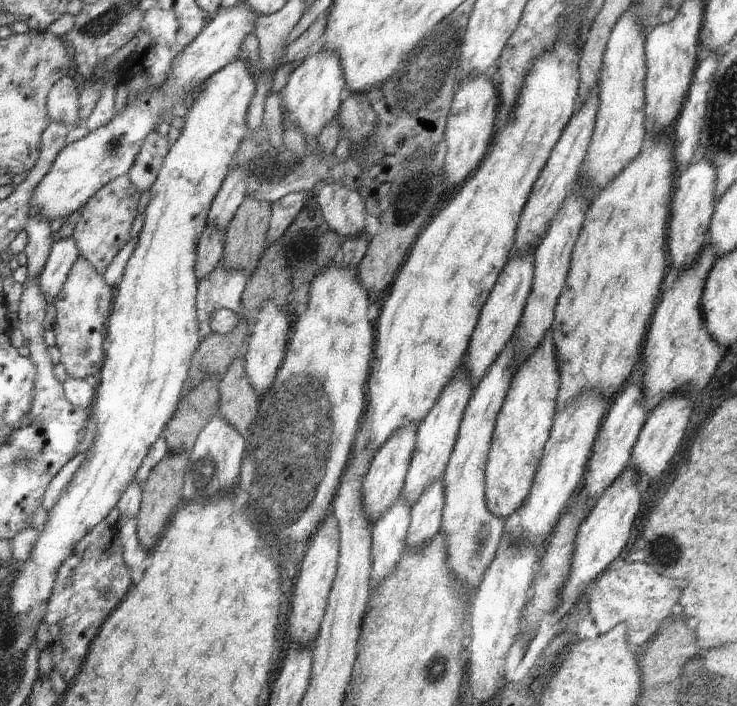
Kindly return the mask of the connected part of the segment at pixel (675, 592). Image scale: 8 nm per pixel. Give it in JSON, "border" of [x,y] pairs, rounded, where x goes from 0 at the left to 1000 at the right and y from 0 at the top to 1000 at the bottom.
{"border":[[[874,796],[847,799],[844,805],[834,807],[825,805],[801,829],[799,874],[806,878],[814,899],[822,898],[841,882],[851,884],[852,912],[860,912],[870,919],[882,904],[890,899],[896,881],[912,870],[909,861],[920,853],[928,830],[931,830],[928,822],[901,819]]]}

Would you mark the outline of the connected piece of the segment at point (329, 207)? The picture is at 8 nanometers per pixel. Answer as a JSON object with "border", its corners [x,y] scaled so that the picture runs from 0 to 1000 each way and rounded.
{"border":[[[444,256],[426,269],[423,279],[434,293],[440,314],[453,331],[464,337],[480,337],[495,327],[498,297],[494,295],[494,282],[486,275],[486,269],[478,269],[461,256]]]}

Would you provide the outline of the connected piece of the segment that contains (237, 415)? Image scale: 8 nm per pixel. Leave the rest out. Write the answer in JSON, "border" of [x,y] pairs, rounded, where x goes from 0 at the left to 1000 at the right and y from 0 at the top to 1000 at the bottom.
{"border":[[[323,506],[312,521],[303,530],[297,540],[297,589],[307,595],[318,609],[331,619],[331,609],[339,606],[339,601],[347,592],[353,562],[339,547],[332,523],[332,506]]]}

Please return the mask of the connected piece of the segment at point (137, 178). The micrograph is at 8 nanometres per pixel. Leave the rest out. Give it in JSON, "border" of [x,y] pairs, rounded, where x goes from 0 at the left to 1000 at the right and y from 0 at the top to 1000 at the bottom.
{"border":[[[209,184],[195,198],[190,207],[190,215],[172,244],[176,258],[191,275],[201,272],[214,249],[216,241],[228,218],[232,203],[227,195]]]}

